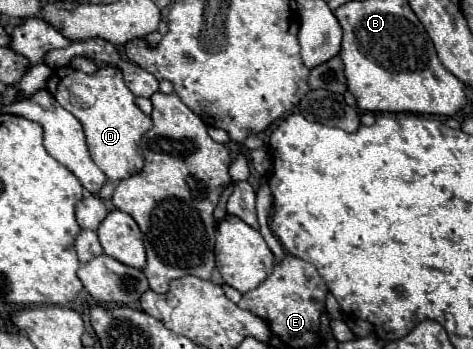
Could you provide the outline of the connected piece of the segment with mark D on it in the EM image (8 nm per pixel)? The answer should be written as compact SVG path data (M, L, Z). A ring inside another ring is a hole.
M70 66L56 68L46 82L46 90L60 102L60 106L80 120L90 156L108 180L120 182L142 170L144 156L140 150L140 138L152 128L152 118L136 106L136 98L128 90L120 68L100 66L94 74L86 74Z

